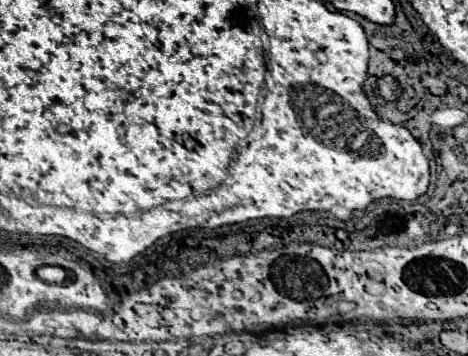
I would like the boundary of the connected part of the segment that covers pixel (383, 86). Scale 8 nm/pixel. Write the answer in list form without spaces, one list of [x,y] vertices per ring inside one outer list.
[[[385,76],[381,82],[379,82],[379,94],[385,98],[385,100],[397,100],[401,88],[399,84],[391,78],[391,76]]]

